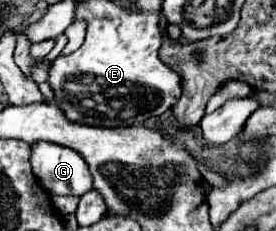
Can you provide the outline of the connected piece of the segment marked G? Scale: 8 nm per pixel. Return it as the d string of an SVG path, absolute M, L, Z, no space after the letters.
M37 142L37 146L33 146L31 166L51 194L83 196L85 190L93 186L85 160L75 150L57 144Z

